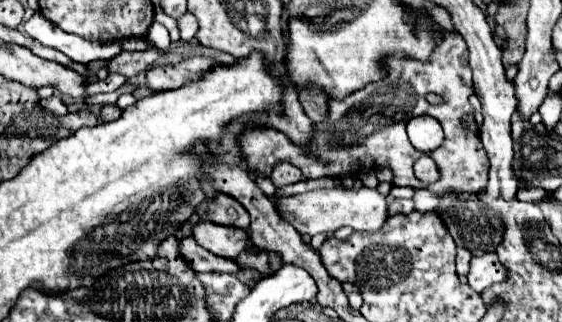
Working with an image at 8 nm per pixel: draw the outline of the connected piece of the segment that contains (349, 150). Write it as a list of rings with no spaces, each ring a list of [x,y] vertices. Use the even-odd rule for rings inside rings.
[[[439,27],[437,31],[443,35],[443,39],[433,49],[431,57],[427,59],[427,65],[411,57],[387,55],[385,61],[381,61],[385,79],[369,83],[343,99],[327,99],[325,125],[313,125],[315,133],[307,149],[295,145],[285,133],[273,127],[247,123],[245,131],[239,137],[241,157],[247,165],[247,171],[255,177],[269,177],[277,163],[287,161],[299,167],[305,179],[319,179],[357,175],[361,173],[361,167],[389,167],[393,171],[393,185],[417,187],[419,179],[413,175],[413,163],[423,153],[411,145],[405,127],[407,121],[417,115],[431,115],[441,123],[445,139],[435,151],[429,153],[437,163],[439,181],[423,187],[429,187],[433,193],[483,191],[487,187],[489,159],[481,145],[479,129],[469,103],[469,97],[474,93],[474,84],[472,70],[467,61],[467,45],[457,31],[447,31],[443,27]],[[429,91],[441,95],[445,103],[437,109],[423,109],[423,97]]]

